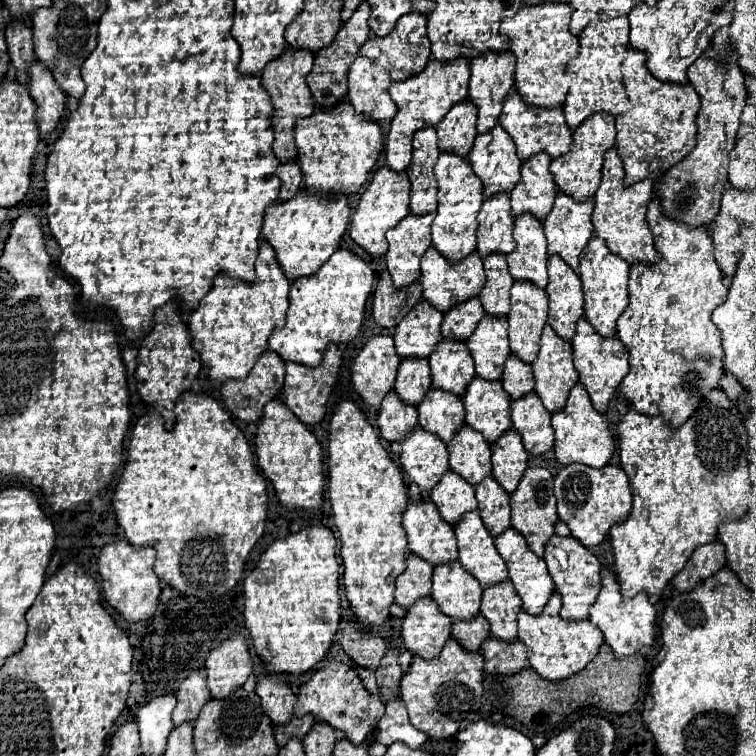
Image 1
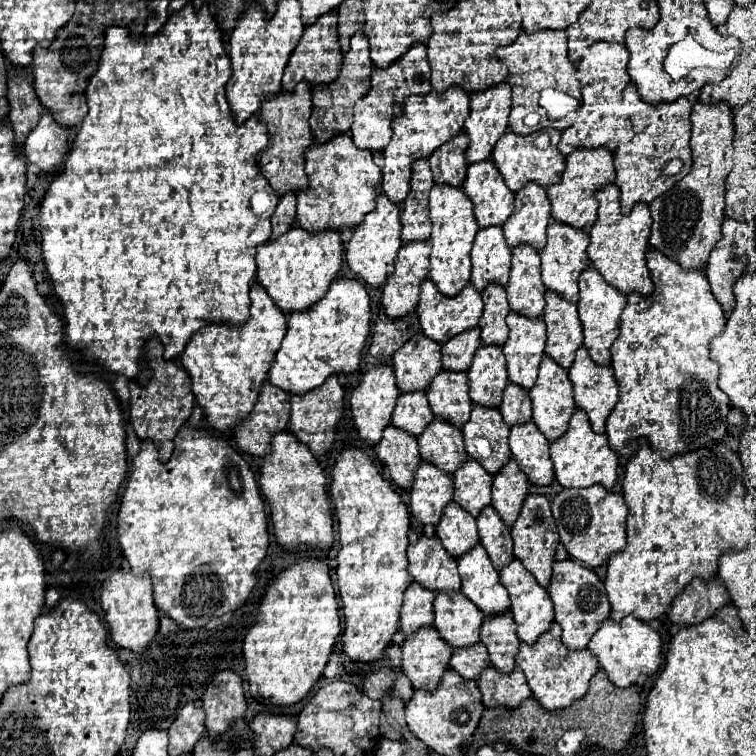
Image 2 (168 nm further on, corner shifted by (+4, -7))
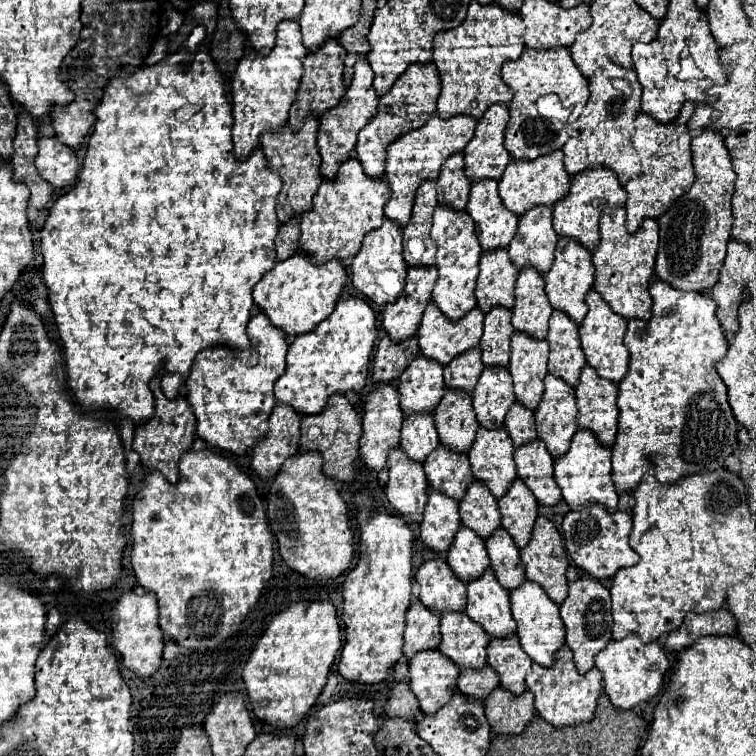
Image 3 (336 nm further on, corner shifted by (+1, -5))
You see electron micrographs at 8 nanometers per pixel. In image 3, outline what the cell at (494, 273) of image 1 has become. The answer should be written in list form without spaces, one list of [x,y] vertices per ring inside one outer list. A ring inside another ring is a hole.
[[[493,307],[491,313],[485,315],[485,333],[481,337],[481,357],[483,365],[503,365],[509,361],[509,341],[513,335],[511,311],[505,307]]]

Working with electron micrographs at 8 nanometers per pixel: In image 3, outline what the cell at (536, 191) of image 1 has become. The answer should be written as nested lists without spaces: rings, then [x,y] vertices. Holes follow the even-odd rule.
[[[535,207],[519,217],[517,233],[509,245],[509,257],[519,271],[533,267],[545,275],[547,269],[551,269],[559,239],[551,227],[551,215],[549,207]]]

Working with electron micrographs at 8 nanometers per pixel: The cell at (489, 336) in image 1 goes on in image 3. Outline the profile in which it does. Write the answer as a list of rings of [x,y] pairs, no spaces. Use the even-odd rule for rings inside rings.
[[[485,367],[473,391],[477,421],[485,429],[503,427],[505,415],[515,403],[513,381],[505,367]]]

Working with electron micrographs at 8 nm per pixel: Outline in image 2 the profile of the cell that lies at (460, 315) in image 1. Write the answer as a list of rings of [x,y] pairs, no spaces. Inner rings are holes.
[[[472,327],[472,331],[456,335],[442,345],[442,365],[450,371],[466,371],[472,363],[472,355],[480,345],[480,329]]]

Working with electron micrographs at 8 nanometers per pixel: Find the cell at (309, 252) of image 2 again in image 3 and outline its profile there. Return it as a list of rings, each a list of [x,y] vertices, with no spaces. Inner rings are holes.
[[[295,253],[285,261],[277,261],[277,265],[263,275],[253,289],[253,299],[277,329],[281,329],[285,335],[297,337],[309,333],[333,313],[345,283],[347,273],[337,259],[331,259],[325,265],[313,265],[305,253]]]

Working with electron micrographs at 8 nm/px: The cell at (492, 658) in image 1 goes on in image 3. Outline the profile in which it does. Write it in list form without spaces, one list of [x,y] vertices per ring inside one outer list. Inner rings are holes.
[[[497,687],[485,699],[485,715],[497,735],[519,735],[535,717],[533,693],[525,691],[521,697],[513,697],[509,691]]]

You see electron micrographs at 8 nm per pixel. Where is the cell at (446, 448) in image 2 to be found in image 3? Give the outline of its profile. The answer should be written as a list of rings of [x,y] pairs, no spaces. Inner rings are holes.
[[[439,445],[423,463],[429,479],[429,487],[455,501],[461,501],[467,493],[467,485],[473,481],[469,459],[463,453],[449,451]]]

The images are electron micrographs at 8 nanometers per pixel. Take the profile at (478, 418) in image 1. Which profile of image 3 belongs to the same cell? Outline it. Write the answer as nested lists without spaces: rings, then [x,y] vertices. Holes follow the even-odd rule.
[[[479,427],[475,443],[469,451],[469,463],[473,477],[487,485],[487,489],[499,499],[511,487],[517,477],[513,461],[513,443],[505,429],[483,429]]]

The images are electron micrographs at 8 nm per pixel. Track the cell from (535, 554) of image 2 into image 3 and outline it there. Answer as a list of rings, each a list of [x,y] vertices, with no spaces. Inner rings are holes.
[[[545,517],[537,519],[535,529],[533,529],[533,537],[531,537],[527,549],[521,549],[521,559],[523,559],[525,567],[527,567],[527,579],[541,585],[545,589],[545,593],[549,595],[549,599],[555,601],[557,605],[561,605],[565,601],[565,597],[567,597],[565,571],[569,567],[569,555],[565,551],[565,545],[561,541],[559,531],[555,529],[555,525],[549,519],[545,519]]]

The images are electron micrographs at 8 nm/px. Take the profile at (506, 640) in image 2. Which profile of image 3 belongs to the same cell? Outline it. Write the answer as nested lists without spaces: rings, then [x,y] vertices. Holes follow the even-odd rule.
[[[517,635],[507,639],[491,639],[487,647],[487,665],[495,669],[501,679],[501,687],[511,691],[511,695],[521,695],[525,687],[525,677],[531,673],[533,661],[521,649]]]

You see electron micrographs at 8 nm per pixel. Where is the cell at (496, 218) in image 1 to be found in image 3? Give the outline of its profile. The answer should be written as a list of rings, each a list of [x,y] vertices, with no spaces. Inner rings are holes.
[[[497,249],[495,253],[483,253],[479,261],[479,279],[477,279],[477,307],[483,313],[489,313],[493,307],[513,309],[515,295],[513,285],[519,275],[519,269],[511,263],[505,249]]]

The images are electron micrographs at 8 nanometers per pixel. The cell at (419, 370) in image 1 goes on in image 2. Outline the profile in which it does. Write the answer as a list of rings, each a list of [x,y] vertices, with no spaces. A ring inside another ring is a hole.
[[[410,391],[410,393],[400,393],[396,399],[396,407],[392,413],[392,423],[410,435],[420,435],[434,419],[434,413],[428,405],[426,391]]]

